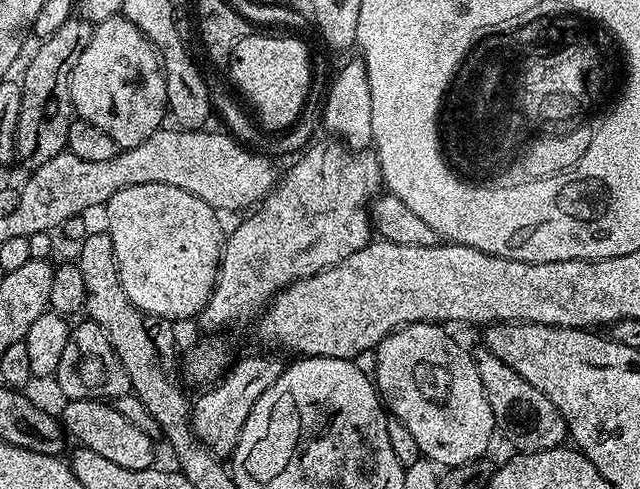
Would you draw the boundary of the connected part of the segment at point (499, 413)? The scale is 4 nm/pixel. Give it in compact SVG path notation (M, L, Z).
M484 346L473 349L472 355L480 374L480 382L486 391L488 406L492 406L497 431L506 435L507 442L514 450L539 452L560 448L567 443L566 423L560 410L556 410L556 406L552 406L552 402L548 402L548 398L544 398L544 394L540 394L532 382L520 378L516 370L504 366L504 362L500 362L500 358L496 358L496 354Z

